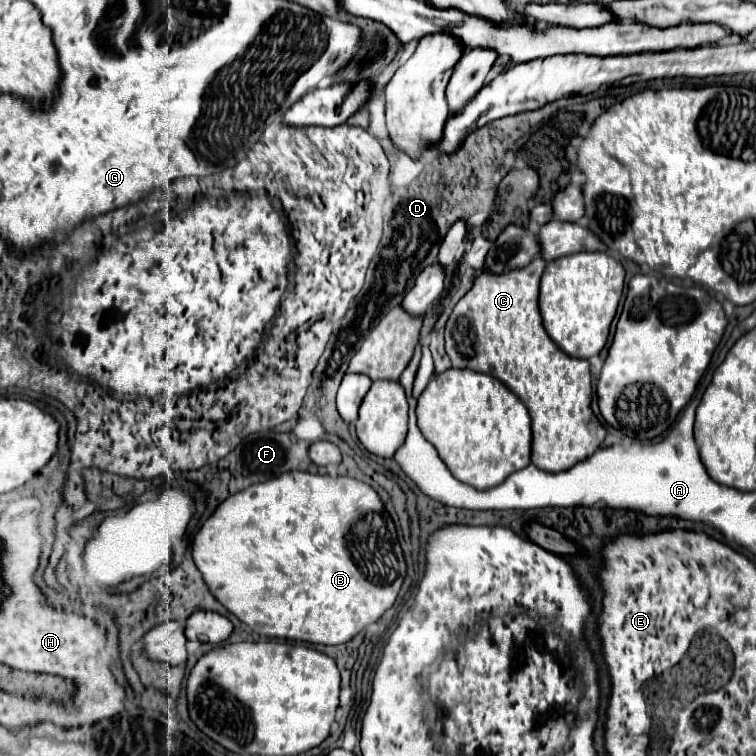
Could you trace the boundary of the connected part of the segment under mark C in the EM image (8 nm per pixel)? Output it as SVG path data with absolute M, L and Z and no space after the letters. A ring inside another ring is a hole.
M536 257L524 269L514 269L502 275L488 271L480 273L474 279L472 289L458 301L446 323L446 353L452 361L452 367L488 373L508 385L526 403L532 417L532 463L544 471L558 473L588 459L604 441L606 431L590 409L590 363L584 359L568 357L560 347L556 347L542 325L538 309L538 287L544 267L544 257Z

